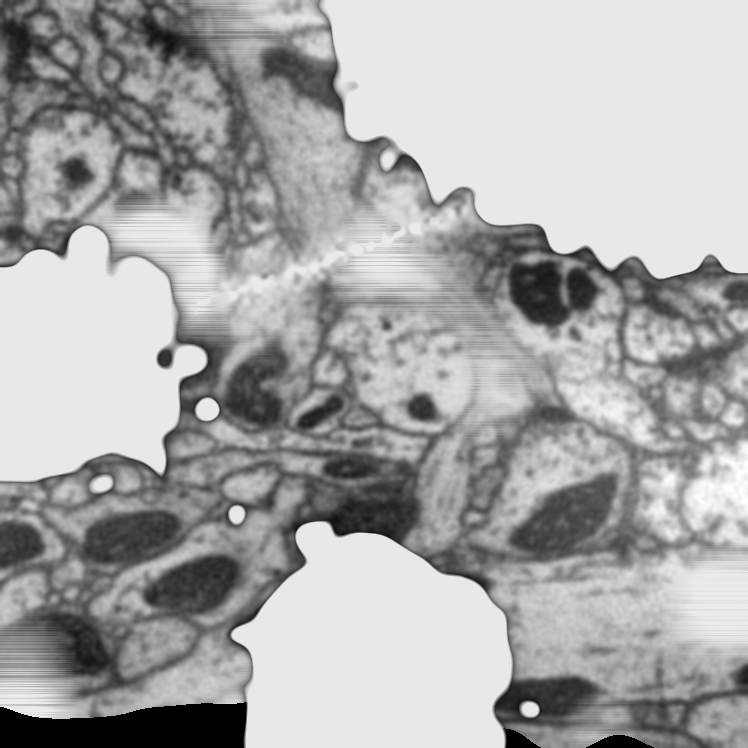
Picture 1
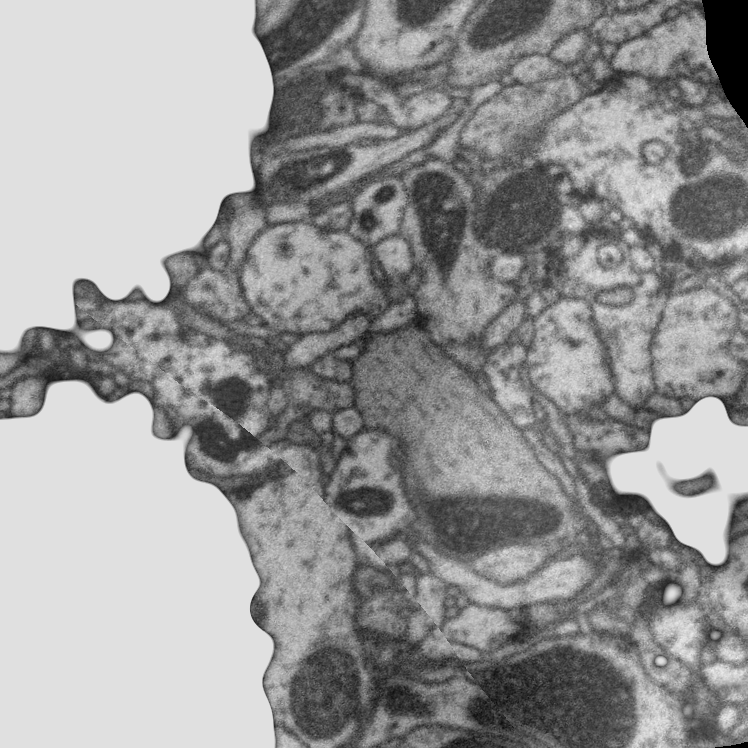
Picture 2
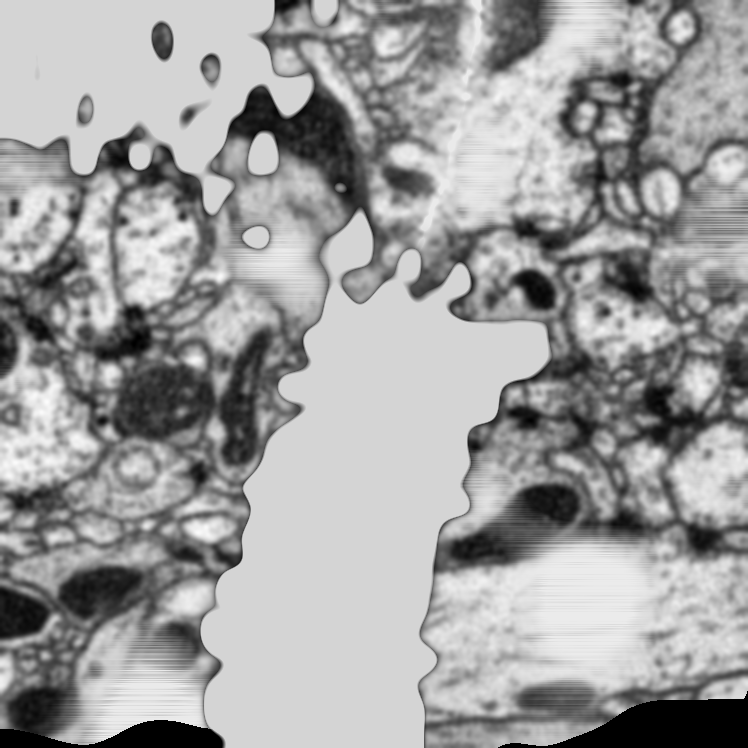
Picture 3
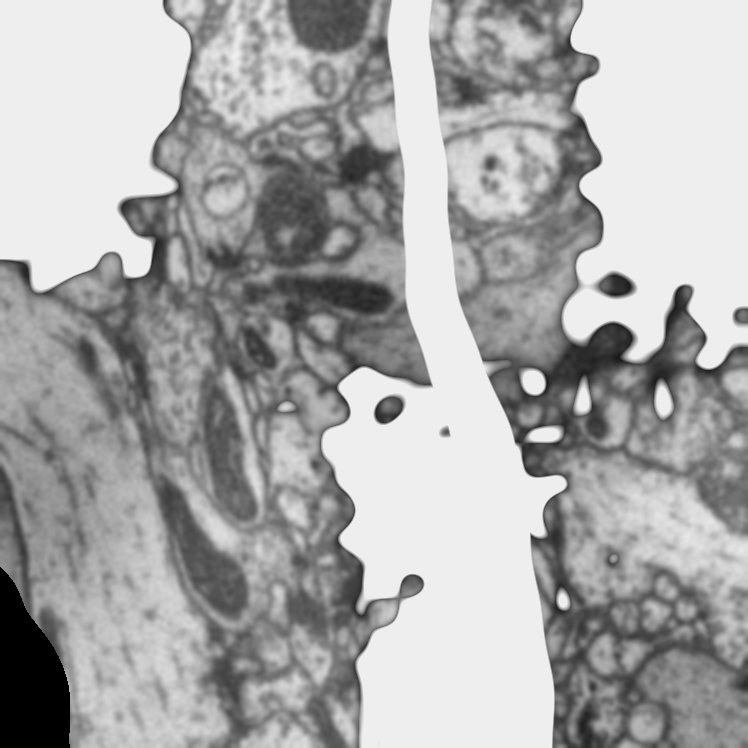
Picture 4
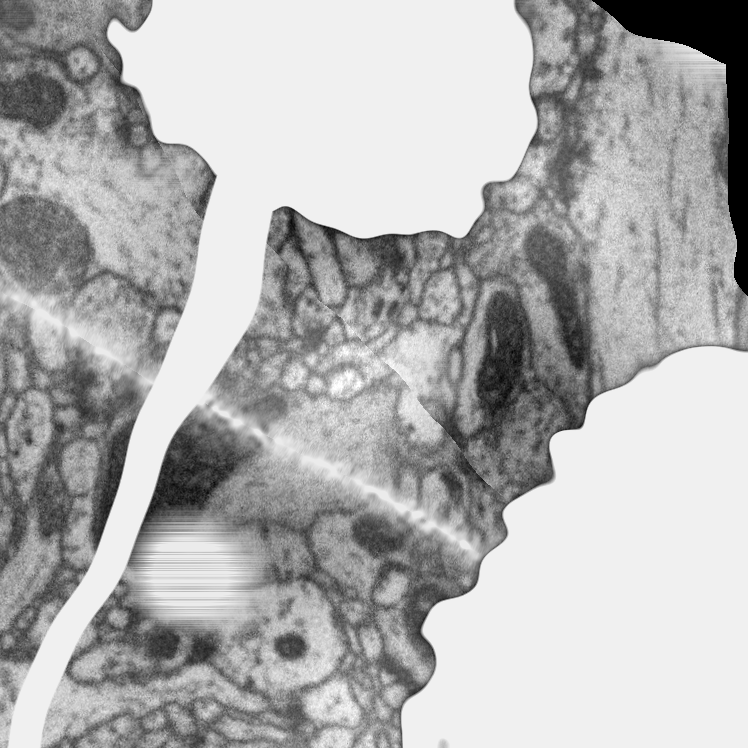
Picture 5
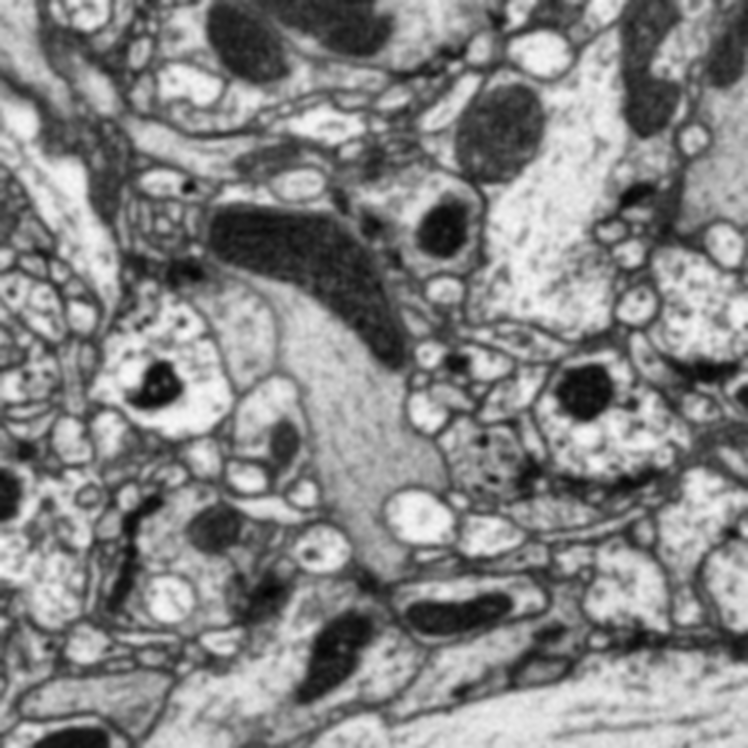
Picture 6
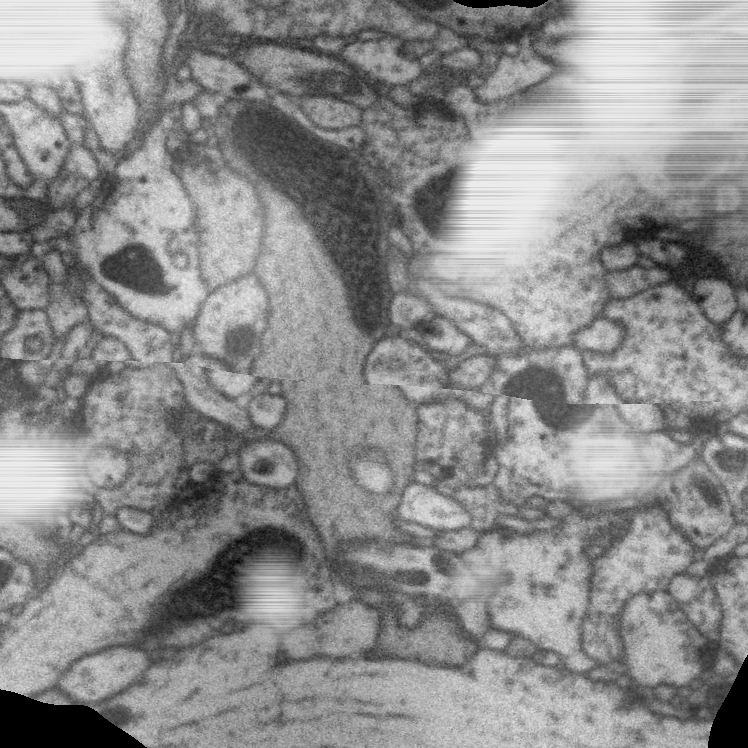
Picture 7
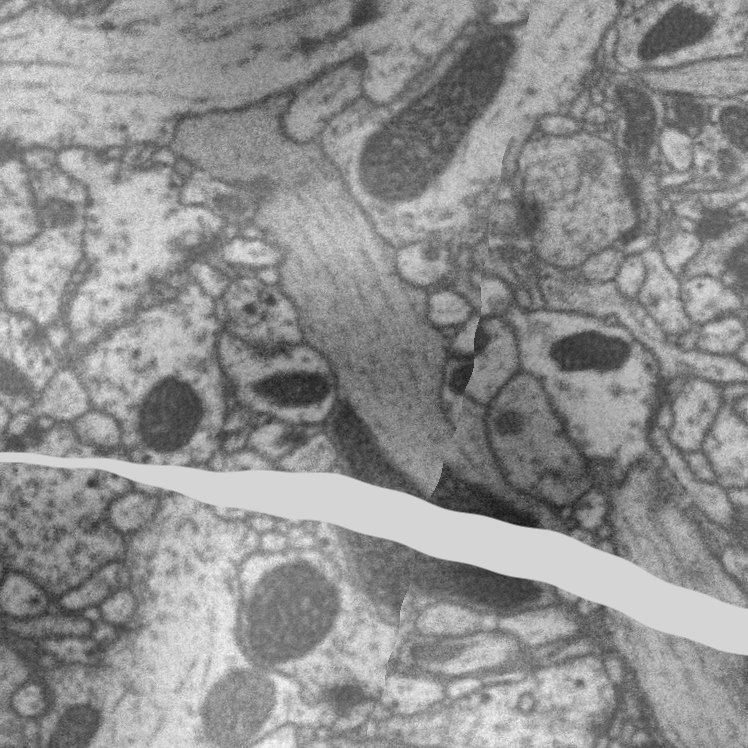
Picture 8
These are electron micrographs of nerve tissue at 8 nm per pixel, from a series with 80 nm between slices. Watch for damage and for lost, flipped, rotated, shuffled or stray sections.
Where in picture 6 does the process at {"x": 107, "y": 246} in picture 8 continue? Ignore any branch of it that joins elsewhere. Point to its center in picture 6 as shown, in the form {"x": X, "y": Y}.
{"x": 630, "y": 590}

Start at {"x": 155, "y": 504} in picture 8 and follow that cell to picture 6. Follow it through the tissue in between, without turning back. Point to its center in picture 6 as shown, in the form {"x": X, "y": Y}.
{"x": 638, "y": 307}

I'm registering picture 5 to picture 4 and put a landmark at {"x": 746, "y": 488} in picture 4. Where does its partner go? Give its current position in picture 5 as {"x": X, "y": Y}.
{"x": 52, "y": 248}

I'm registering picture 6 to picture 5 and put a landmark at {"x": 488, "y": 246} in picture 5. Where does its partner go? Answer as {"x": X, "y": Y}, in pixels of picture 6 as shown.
{"x": 551, "y": 576}

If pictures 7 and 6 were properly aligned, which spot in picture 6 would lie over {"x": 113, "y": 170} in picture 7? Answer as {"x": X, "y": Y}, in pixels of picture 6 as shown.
{"x": 110, "y": 307}

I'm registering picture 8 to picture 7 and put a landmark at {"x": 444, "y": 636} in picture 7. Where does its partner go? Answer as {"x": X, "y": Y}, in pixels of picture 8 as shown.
{"x": 209, "y": 141}

